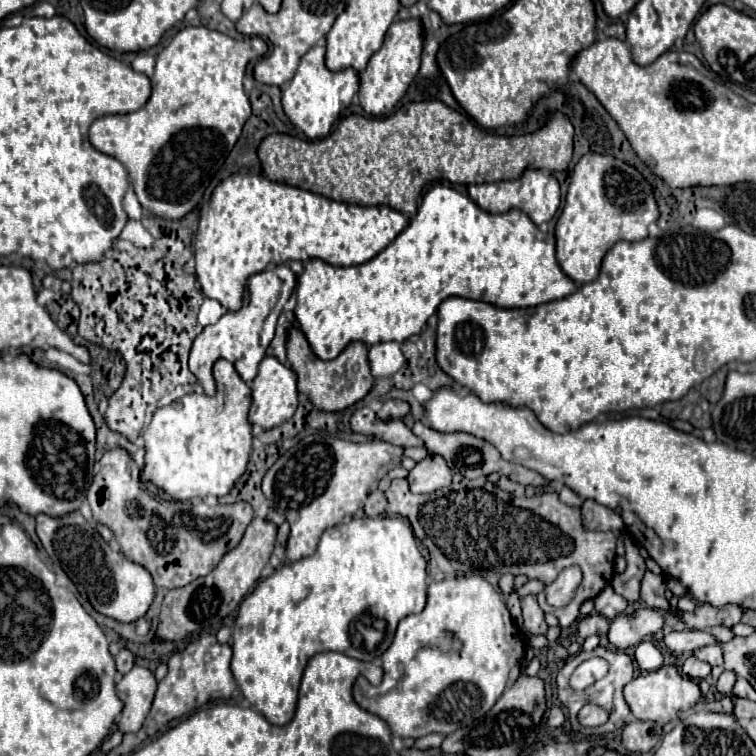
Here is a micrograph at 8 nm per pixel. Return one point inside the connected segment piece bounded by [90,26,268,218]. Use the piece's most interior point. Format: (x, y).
(197, 83)

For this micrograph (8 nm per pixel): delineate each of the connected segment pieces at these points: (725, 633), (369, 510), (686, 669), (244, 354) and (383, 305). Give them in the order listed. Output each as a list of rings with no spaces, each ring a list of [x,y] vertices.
[[[714,626],[714,628],[708,628],[708,632],[710,632],[718,642],[730,642],[730,640],[734,638],[732,628],[726,628],[726,626]]]
[[[380,490],[372,492],[372,494],[368,496],[366,504],[364,504],[364,512],[366,512],[366,516],[370,516],[370,518],[384,514],[384,508],[386,508],[386,496],[384,496],[384,492],[380,492]]]
[[[688,656],[686,662],[684,662],[684,666],[682,666],[682,672],[684,672],[686,676],[690,676],[690,678],[698,678],[698,680],[706,678],[706,676],[710,674],[710,670],[712,670],[710,664],[698,660],[696,656]]]
[[[280,264],[266,268],[248,280],[248,300],[244,300],[246,304],[238,312],[226,312],[216,324],[206,326],[200,332],[200,336],[192,344],[190,372],[200,380],[208,396],[214,396],[217,391],[212,370],[214,362],[220,358],[232,362],[244,382],[250,382],[256,377],[258,364],[266,356],[266,348],[274,338],[278,316],[286,300],[290,298],[294,286],[296,286],[296,274],[290,270],[290,266]]]
[[[436,184],[422,198],[418,214],[410,220],[406,230],[402,230],[402,234],[398,234],[398,238],[390,246],[386,246],[378,256],[374,256],[372,260],[368,260],[364,264],[358,264],[358,266],[348,266],[348,268],[330,266],[330,264],[318,260],[318,258],[308,260],[308,264],[304,268],[304,274],[298,278],[298,292],[296,292],[298,304],[294,308],[294,316],[296,316],[298,324],[300,324],[300,330],[306,334],[314,354],[318,358],[322,358],[322,360],[334,360],[354,340],[360,340],[360,342],[372,346],[372,344],[378,344],[378,342],[404,342],[406,338],[410,338],[414,334],[420,334],[422,328],[426,326],[428,318],[438,310],[438,304],[442,300],[446,300],[448,296],[462,296],[462,298],[484,300],[484,302],[490,302],[490,304],[500,306],[500,308],[530,308],[530,306],[538,306],[538,304],[544,304],[544,302],[552,302],[552,300],[564,298],[564,296],[572,294],[576,288],[578,288],[578,284],[572,278],[568,278],[562,272],[562,268],[558,266],[558,260],[556,260],[556,240],[550,240],[550,236],[544,234],[524,212],[510,210],[506,214],[490,214],[490,212],[482,210],[467,194],[454,190],[450,186],[444,186],[444,184]]]

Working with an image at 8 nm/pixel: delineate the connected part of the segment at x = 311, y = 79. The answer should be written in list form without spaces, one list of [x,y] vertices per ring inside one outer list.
[[[314,46],[304,54],[294,78],[282,92],[282,106],[286,116],[300,132],[304,132],[308,138],[324,138],[332,130],[332,124],[340,118],[340,112],[346,106],[350,106],[352,96],[356,92],[358,92],[358,72],[350,68],[340,72],[328,70],[322,58],[322,46]]]

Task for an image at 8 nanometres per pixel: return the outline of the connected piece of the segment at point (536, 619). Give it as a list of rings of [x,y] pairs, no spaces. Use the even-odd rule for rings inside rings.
[[[524,596],[522,598],[522,616],[524,616],[524,624],[522,628],[528,634],[546,634],[548,624],[544,620],[544,612],[536,602],[536,596]]]

